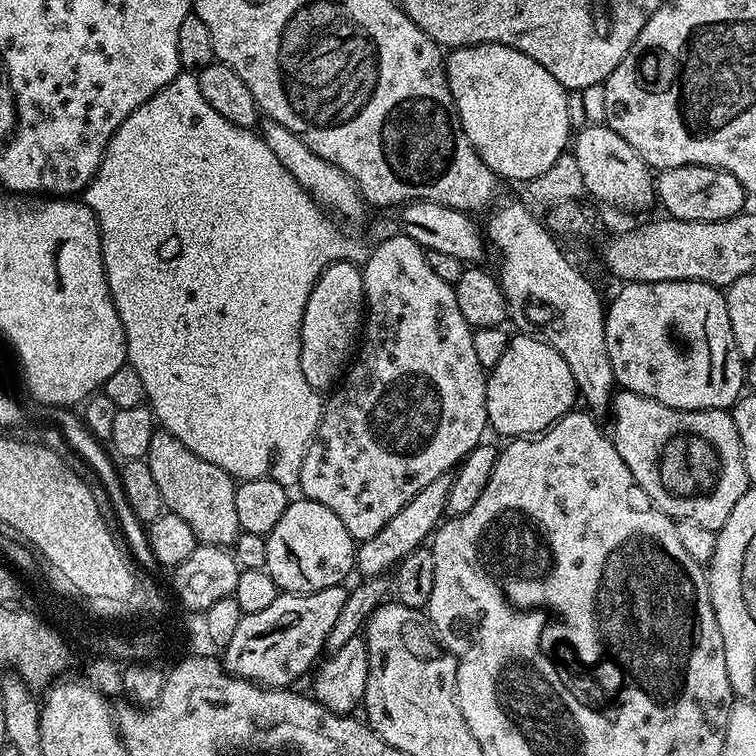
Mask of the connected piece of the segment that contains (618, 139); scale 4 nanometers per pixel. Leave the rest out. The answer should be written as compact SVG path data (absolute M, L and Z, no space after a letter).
M589 123L581 127L574 136L574 155L588 196L616 208L629 208L632 212L640 212L657 203L653 169L637 154L634 146L622 138L622 134L614 134L607 124Z

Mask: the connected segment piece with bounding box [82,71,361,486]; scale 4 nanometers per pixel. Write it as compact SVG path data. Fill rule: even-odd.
M181 71L180 75L173 78L161 92L154 94L154 98L142 102L142 106L138 106L138 110L134 110L130 114L130 118L126 118L126 122L122 122L122 126L118 126L118 130L112 135L110 142L106 146L104 157L94 174L94 178L88 183L87 188L82 193L82 200L83 203L87 204L88 209L95 214L96 221L100 227L100 245L102 246L106 278L110 286L110 294L114 298L114 306L118 310L118 318L122 322L124 333L126 334L126 346L128 347L127 363L134 370L138 370L138 378L142 378L146 403L156 415L159 427L163 431L170 433L174 438L178 438L178 442L182 442L182 446L186 446L186 450L198 454L198 458L206 458L206 462L214 462L214 466L226 470L237 481L270 478L274 482L285 486L299 485L302 458L306 454L308 447L312 445L312 439L315 438L316 431L320 429L320 417L322 415L321 393L312 388L310 382L306 382L306 377L302 374L302 362L300 361L302 318L306 310L306 302L310 298L310 290L314 290L314 282L318 282L324 267L339 260L359 261L361 259L359 242L351 240L339 228L341 225L312 200L311 195L290 174L290 170L286 170L286 166L282 166L282 162L278 162L278 158L274 158L274 150L270 150L270 146L266 146L266 142L262 137L251 128L239 128L230 122L226 122L226 118L222 118L222 114L218 114L218 110L213 110L210 102L206 102L206 98L202 98L202 90L198 90L198 82L195 75L186 71Z

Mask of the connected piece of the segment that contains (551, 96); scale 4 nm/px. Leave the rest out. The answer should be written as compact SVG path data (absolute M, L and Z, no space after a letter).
M475 44L469 48L451 49L446 56L446 71L450 94L456 103L456 112L466 138L470 138L472 148L497 176L505 181L532 181L549 170L555 160L566 152L574 132L567 112L568 92L558 82L558 78L554 78L550 70L538 66L534 58L526 58L526 54L510 46Z

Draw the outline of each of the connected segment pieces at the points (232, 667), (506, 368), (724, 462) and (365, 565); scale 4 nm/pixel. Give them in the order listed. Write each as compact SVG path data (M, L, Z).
M344 584L326 586L326 590L317 592L286 592L274 598L266 610L258 610L258 614L244 614L230 642L223 645L224 667L243 680L262 684L265 688L295 685L292 683L321 659L330 626L337 621L348 594L349 589Z
M516 334L509 339L506 354L498 361L498 366L490 369L486 376L486 414L488 428L507 438L531 438L539 433L547 432L554 422L558 422L578 404L578 393L574 374L570 374L570 366L566 366L566 358L554 350L544 340L535 336Z
M620 390L615 393L614 399L611 401L610 417L611 416L612 432L610 428L610 439L612 445L616 447L618 454L622 454L622 462L626 462L630 474L634 474L638 486L642 486L642 490L646 490L646 494L652 500L653 505L662 509L665 514L672 517L675 521L689 520L690 522L698 522L698 526L706 526L710 530L719 532L721 526L726 522L726 518L730 518L730 510L734 510L734 505L738 503L738 498L742 498L742 494L747 492L750 487L750 481L746 474L746 466L742 458L742 450L740 449L738 430L734 426L731 415L729 415L727 411L719 408L707 408L706 410L698 410L697 412L687 412L681 408L671 408L662 402L651 400L637 392L625 392Z
M451 475L434 478L434 482L430 482L430 486L422 486L422 490L418 490L418 494L414 494L414 498L410 498L410 502L406 502L406 506L402 506L402 510L398 510L398 514L394 514L394 518L390 518L382 530L378 530L378 534L359 541L355 571L361 572L361 577L364 578L379 576L387 573L387 568L388 571L393 569L402 558L406 558L406 554L421 547L445 519L446 494L450 494L451 485Z

